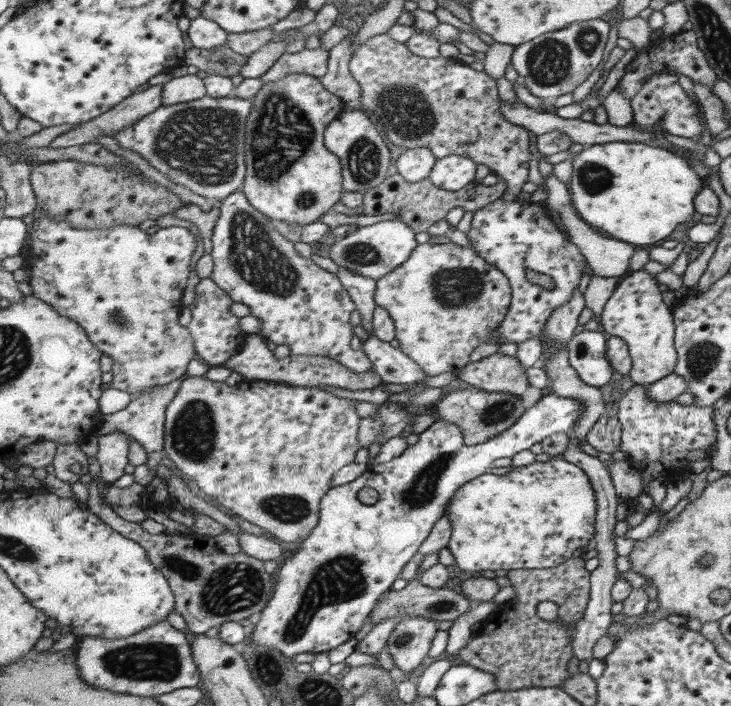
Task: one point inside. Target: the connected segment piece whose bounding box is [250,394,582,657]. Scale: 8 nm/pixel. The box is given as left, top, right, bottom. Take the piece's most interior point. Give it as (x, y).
(325, 592)

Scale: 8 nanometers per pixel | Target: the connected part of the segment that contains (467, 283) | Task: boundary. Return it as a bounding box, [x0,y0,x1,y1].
[375,244,512,376]

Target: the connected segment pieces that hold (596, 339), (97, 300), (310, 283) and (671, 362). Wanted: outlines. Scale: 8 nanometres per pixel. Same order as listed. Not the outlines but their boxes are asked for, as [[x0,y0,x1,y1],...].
[[566,329,613,387],[23,212,197,394],[211,190,374,373],[596,269,677,386]]

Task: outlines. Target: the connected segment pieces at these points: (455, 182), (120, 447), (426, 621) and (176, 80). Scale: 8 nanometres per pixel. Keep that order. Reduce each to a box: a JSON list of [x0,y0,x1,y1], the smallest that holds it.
[[429,155,478,191],[97,431,129,484],[387,616,439,677],[163,74,208,106]]

